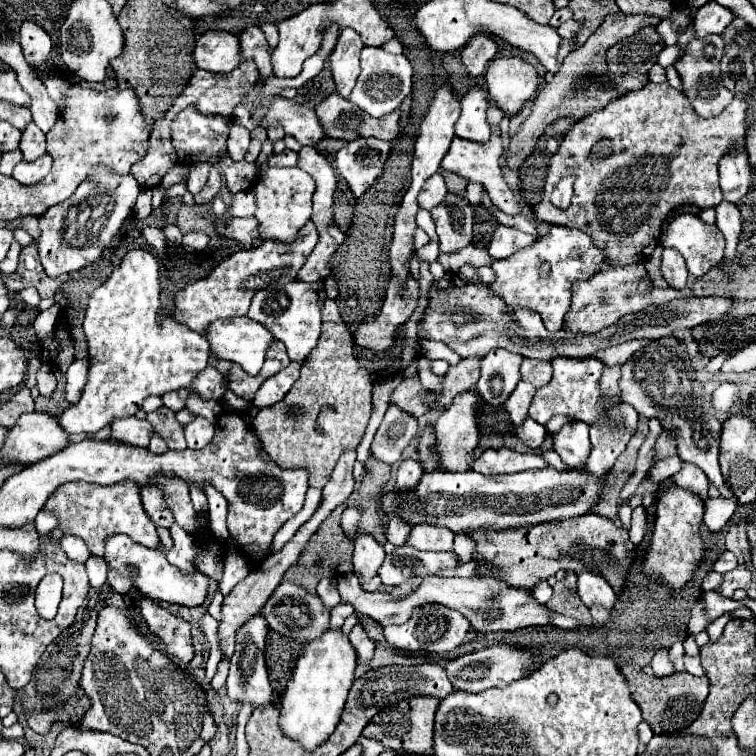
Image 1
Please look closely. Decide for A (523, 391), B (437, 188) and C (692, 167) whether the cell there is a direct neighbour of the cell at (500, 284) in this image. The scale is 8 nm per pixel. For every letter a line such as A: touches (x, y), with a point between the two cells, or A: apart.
A: apart
B: apart
C: touches (586, 234)

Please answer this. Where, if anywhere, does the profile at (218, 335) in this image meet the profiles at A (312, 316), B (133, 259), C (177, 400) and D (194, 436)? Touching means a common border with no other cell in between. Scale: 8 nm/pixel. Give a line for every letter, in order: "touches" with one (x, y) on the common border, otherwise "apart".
A: touches (262, 324)
B: touches (208, 343)
C: apart
D: apart

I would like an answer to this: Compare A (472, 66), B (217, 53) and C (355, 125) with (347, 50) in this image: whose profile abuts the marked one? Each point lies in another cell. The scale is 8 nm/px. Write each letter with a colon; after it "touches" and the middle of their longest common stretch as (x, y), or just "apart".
A: apart
B: apart
C: touches (341, 96)

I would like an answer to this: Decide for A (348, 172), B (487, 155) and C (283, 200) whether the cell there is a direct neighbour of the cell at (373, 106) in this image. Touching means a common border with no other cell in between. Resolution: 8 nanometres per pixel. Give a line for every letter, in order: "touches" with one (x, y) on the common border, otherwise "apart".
A: apart
B: apart
C: apart

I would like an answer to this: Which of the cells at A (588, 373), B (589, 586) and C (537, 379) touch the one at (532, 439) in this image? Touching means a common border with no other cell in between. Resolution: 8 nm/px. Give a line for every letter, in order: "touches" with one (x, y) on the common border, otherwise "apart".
A: touches (536, 420)
B: apart
C: apart

